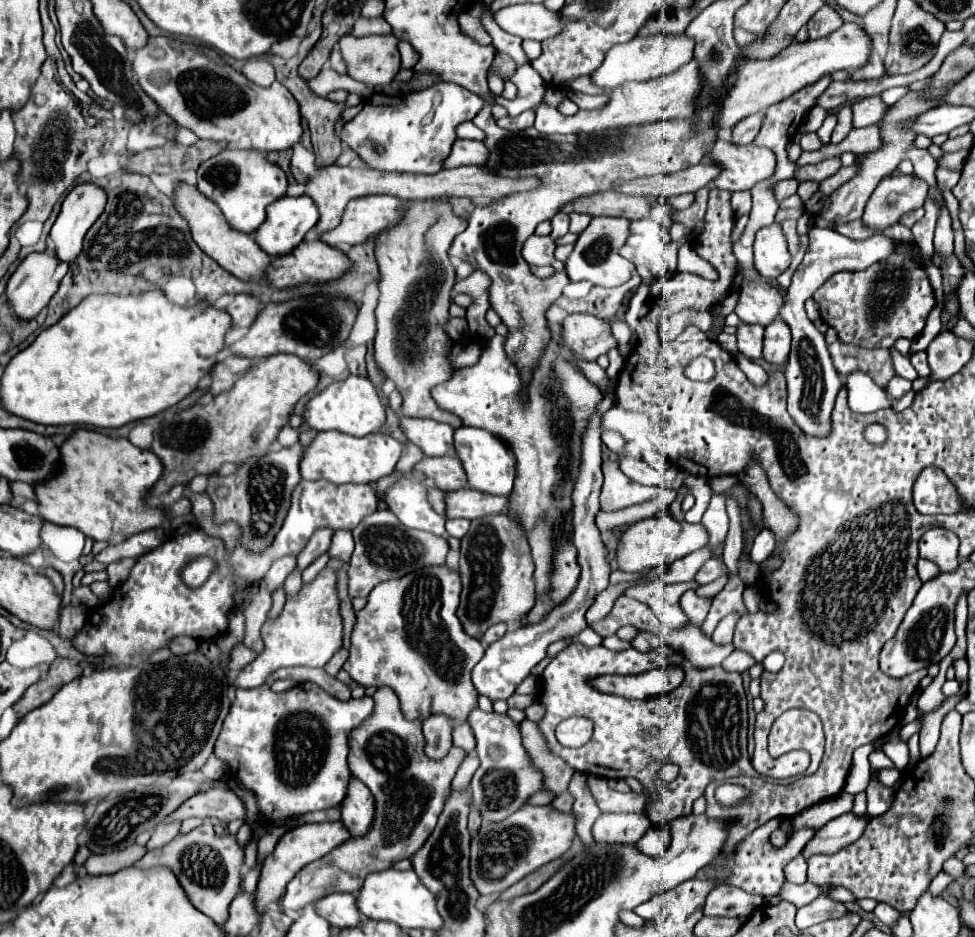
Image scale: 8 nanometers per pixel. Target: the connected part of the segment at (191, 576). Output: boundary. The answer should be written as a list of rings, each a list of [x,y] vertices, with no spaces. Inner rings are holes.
[[[197,558],[197,560],[193,560],[191,564],[185,566],[185,570],[183,570],[181,576],[183,576],[183,580],[185,580],[187,586],[197,588],[197,586],[201,586],[203,580],[209,578],[209,574],[213,572],[213,568],[215,568],[213,560],[209,560],[209,558]]]

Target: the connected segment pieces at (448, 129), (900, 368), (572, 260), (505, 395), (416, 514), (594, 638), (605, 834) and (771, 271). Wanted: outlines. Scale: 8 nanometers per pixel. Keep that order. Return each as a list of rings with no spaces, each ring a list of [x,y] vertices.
[[[433,84],[425,90],[419,92],[411,92],[405,96],[385,96],[385,94],[375,94],[373,98],[369,98],[361,112],[343,126],[339,138],[349,144],[367,166],[375,168],[375,170],[383,170],[383,172],[407,172],[407,174],[433,174],[439,172],[443,168],[445,158],[451,152],[453,142],[457,140],[455,128],[461,122],[473,120],[473,116],[479,112],[479,108],[483,106],[483,100],[465,90],[459,84]]]
[[[891,350],[891,354],[893,354],[893,366],[895,366],[895,372],[897,372],[899,376],[903,376],[903,378],[907,378],[907,380],[911,380],[911,382],[919,378],[919,374],[915,372],[915,368],[911,366],[911,362],[909,362],[907,356],[899,354],[897,350]]]
[[[605,216],[593,218],[591,224],[587,226],[587,230],[575,242],[575,248],[565,262],[569,280],[573,280],[573,282],[589,280],[595,286],[603,286],[603,288],[615,288],[615,286],[625,284],[635,272],[635,266],[629,260],[625,260],[623,256],[619,256],[619,248],[625,244],[627,236],[629,236],[629,220],[605,218]]]
[[[503,336],[481,340],[481,360],[471,368],[457,370],[451,380],[433,388],[433,400],[441,410],[457,414],[465,426],[487,430],[513,450],[517,480],[509,498],[509,514],[521,522],[525,532],[531,532],[541,516],[559,524],[571,512],[573,484],[581,464],[581,436],[601,398],[597,388],[563,360],[557,344],[549,342],[539,368],[533,372],[529,386],[525,386],[527,400],[523,400],[519,396],[519,390],[523,390],[521,376],[505,356],[503,342]]]
[[[411,474],[409,478],[403,478],[389,488],[385,502],[407,528],[427,530],[437,536],[445,536],[445,516],[437,514],[429,506],[425,482],[429,482],[425,476]]]
[[[585,628],[579,636],[575,636],[575,642],[581,642],[585,646],[599,646],[603,642],[603,638],[597,632],[593,632],[591,628]]]
[[[601,814],[593,824],[593,838],[599,844],[633,844],[649,826],[647,814]]]
[[[771,224],[771,226],[761,228],[757,232],[753,250],[755,250],[753,266],[767,280],[775,280],[791,264],[791,254],[787,250],[787,240],[781,232],[781,226],[777,226],[777,224]]]

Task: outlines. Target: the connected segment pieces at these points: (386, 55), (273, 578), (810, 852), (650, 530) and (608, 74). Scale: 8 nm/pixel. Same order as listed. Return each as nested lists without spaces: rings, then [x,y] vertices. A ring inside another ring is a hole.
[[[393,34],[381,36],[343,36],[339,40],[347,74],[369,86],[389,84],[401,70],[397,50],[399,40]]]
[[[281,558],[281,560],[277,560],[273,566],[271,566],[271,570],[267,572],[267,576],[265,576],[265,586],[267,586],[267,590],[273,594],[279,586],[283,586],[283,582],[285,582],[285,578],[291,574],[291,570],[295,568],[295,558]]]
[[[847,812],[847,814],[841,814],[841,816],[833,818],[831,822],[827,822],[817,832],[817,836],[813,836],[809,840],[809,844],[803,850],[803,856],[809,858],[809,856],[815,856],[817,852],[837,852],[837,850],[841,850],[841,846],[855,842],[863,834],[867,822],[869,822],[867,814],[857,816],[853,812]]]
[[[671,516],[667,518],[645,518],[635,524],[629,524],[627,530],[619,536],[619,544],[615,550],[615,560],[619,564],[619,570],[623,572],[645,572],[657,566],[669,566],[671,562],[707,546],[707,530],[703,524],[689,524],[689,522],[677,522]]]
[[[657,34],[657,36],[635,36],[629,42],[615,44],[601,64],[599,70],[591,76],[597,86],[603,86],[607,90],[617,88],[617,84],[623,84],[625,80],[653,80],[657,76],[665,76],[669,72],[675,72],[683,64],[687,64],[693,58],[693,46],[695,42],[685,34]]]

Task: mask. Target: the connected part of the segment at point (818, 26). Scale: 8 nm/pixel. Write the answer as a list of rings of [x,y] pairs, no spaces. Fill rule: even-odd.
[[[823,6],[807,22],[807,26],[809,26],[809,38],[817,40],[817,38],[823,38],[823,36],[829,36],[829,32],[839,30],[841,24],[843,24],[841,16],[837,16],[835,12],[831,12],[829,6]]]

